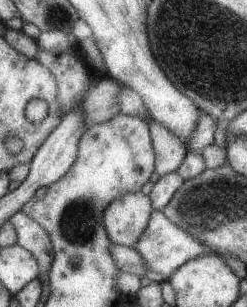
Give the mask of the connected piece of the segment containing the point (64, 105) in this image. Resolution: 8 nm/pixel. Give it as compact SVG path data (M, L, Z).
M37 49L34 60L49 69L49 73L53 75L57 85L59 117L63 118L69 109L73 109L85 97L89 85L89 66L86 62L81 62L81 57L72 51L53 55L45 49Z

